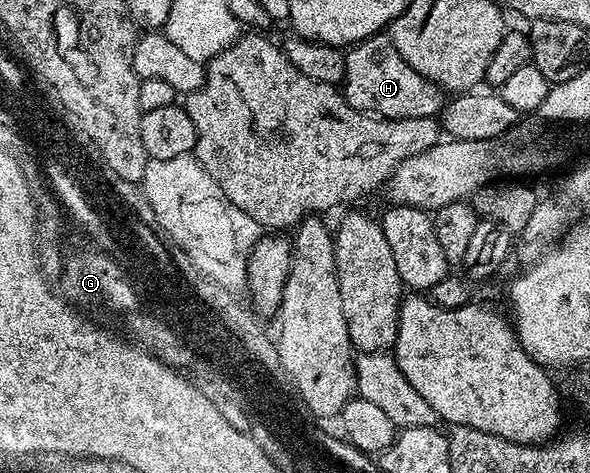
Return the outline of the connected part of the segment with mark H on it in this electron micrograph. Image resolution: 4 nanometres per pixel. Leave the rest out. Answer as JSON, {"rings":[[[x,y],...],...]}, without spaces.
{"rings":[[[387,35],[367,37],[345,52],[346,75],[342,82],[345,99],[360,113],[371,113],[388,121],[436,117],[446,104],[445,90],[418,75],[394,47]]]}

